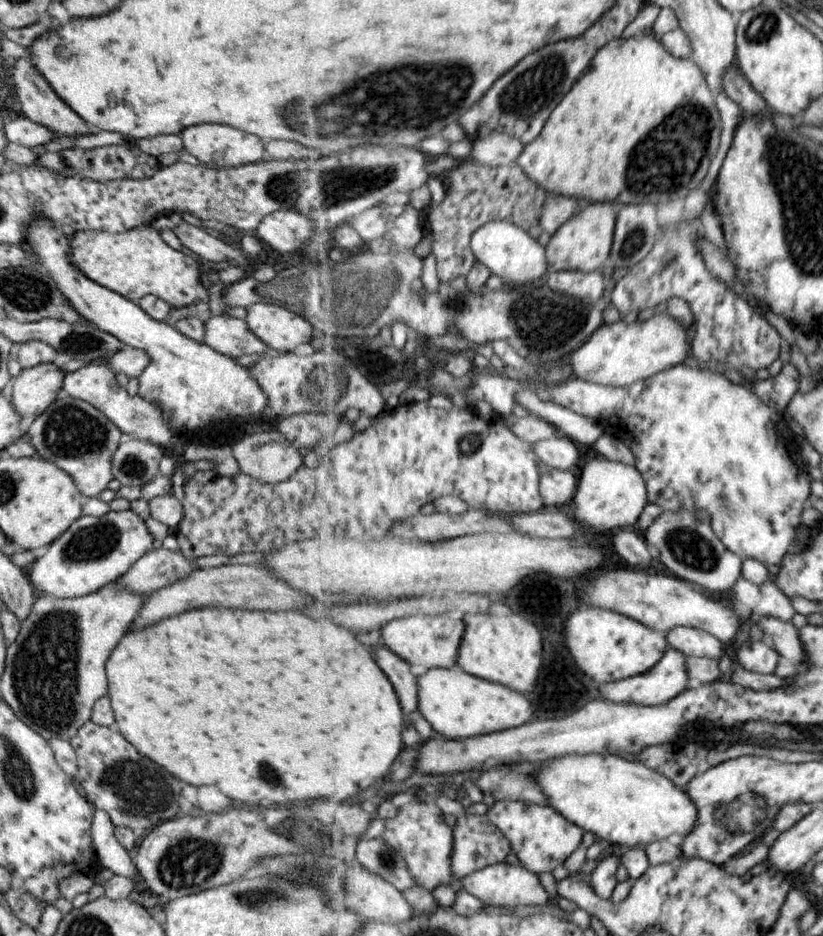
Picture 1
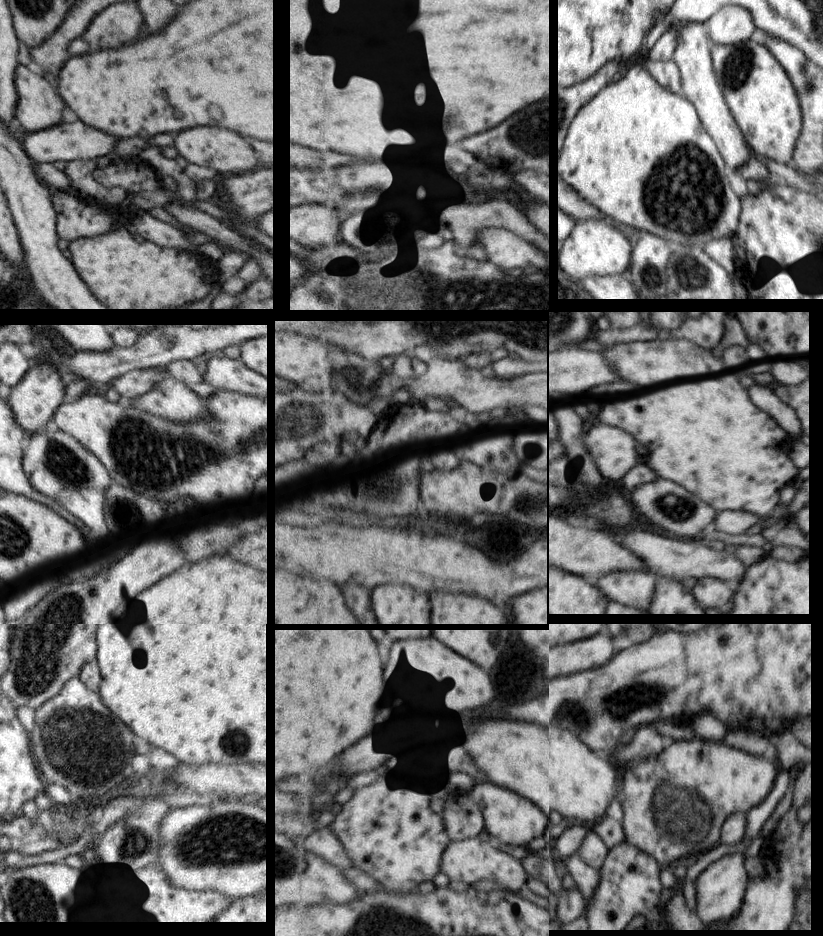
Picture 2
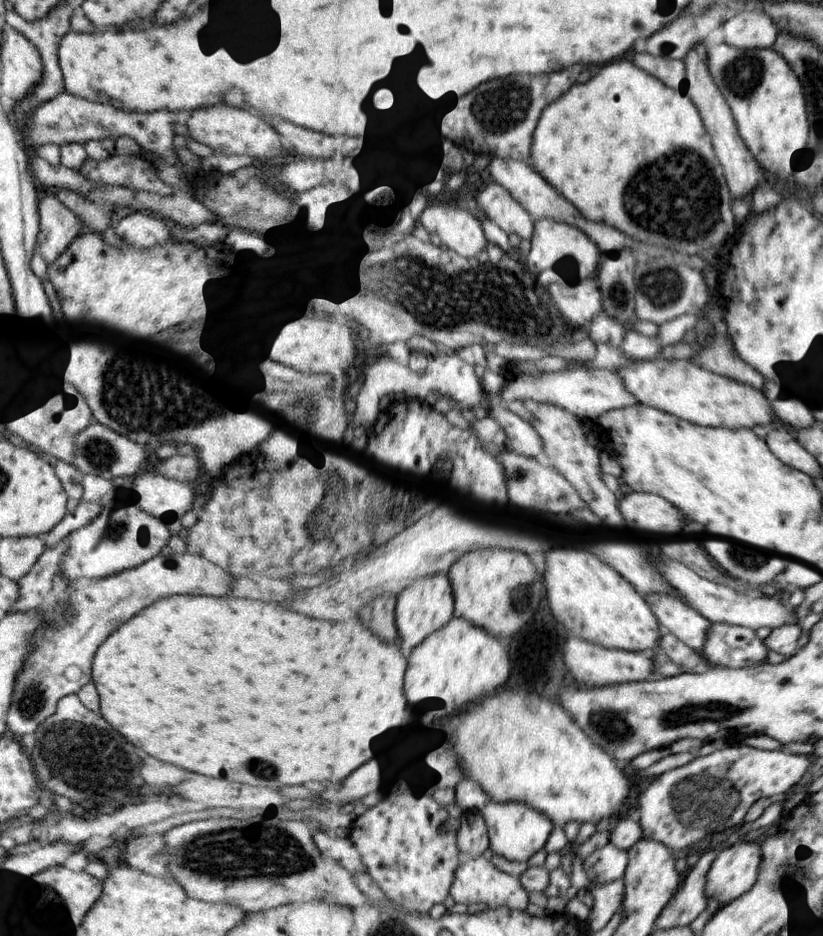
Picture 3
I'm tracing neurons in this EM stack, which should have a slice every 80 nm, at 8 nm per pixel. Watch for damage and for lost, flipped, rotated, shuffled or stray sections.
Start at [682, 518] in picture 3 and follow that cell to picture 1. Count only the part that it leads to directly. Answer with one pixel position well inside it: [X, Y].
[611, 496]

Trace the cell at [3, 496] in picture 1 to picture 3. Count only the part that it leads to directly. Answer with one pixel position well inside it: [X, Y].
[7, 491]

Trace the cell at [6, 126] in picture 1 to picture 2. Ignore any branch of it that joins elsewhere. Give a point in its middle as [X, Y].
[69, 140]

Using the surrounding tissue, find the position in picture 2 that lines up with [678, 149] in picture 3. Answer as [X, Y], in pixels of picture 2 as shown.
[682, 145]

